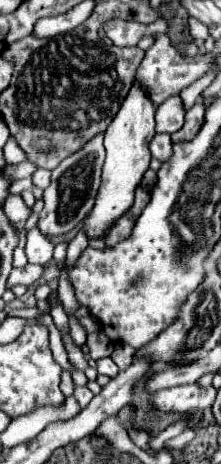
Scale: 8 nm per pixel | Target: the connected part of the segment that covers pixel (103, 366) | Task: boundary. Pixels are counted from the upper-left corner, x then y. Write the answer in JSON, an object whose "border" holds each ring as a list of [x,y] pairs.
{"border":[[[101,358],[101,360],[97,360],[97,372],[107,374],[109,378],[113,378],[113,376],[119,374],[119,368],[115,366],[115,362],[111,358]]]}

